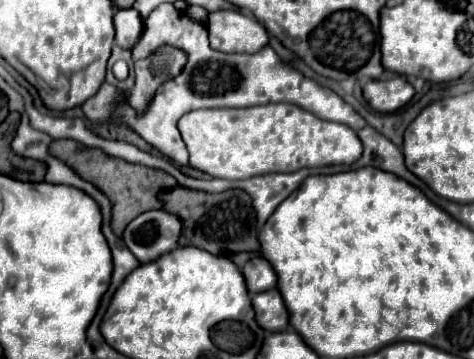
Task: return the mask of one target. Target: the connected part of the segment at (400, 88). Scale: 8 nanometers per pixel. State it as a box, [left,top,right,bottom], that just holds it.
[363,78,415,114]

